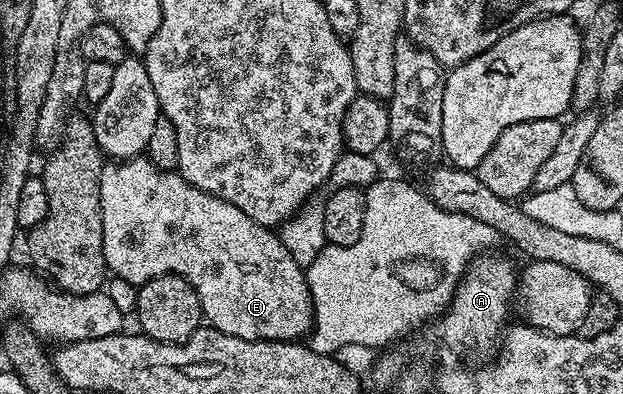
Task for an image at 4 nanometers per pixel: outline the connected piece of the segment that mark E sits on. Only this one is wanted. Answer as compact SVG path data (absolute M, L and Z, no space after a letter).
M147 157L105 166L100 176L100 208L104 265L113 276L135 285L159 275L182 276L198 293L203 318L234 337L300 341L311 332L314 308L305 268L293 261L273 228L254 222L242 209L190 185L176 171L161 171Z

